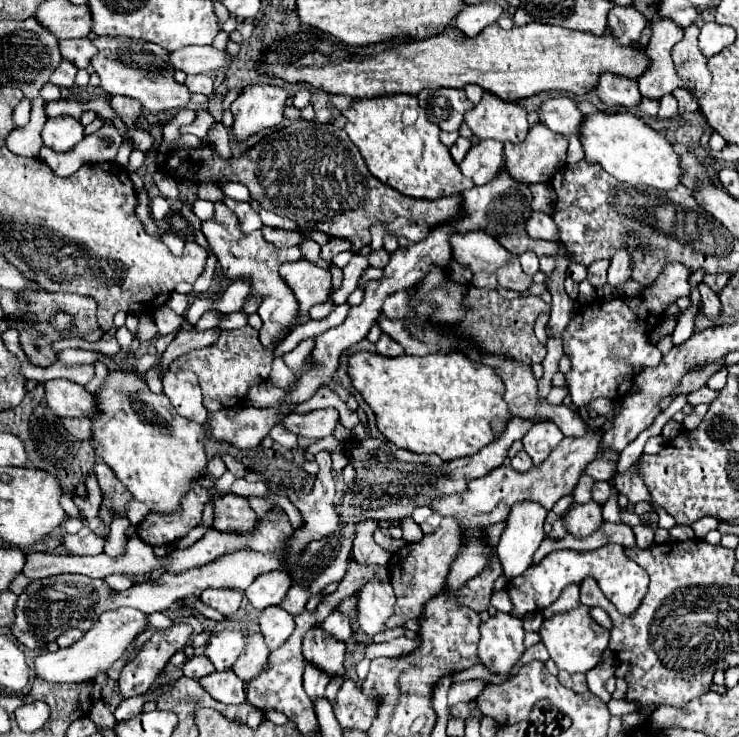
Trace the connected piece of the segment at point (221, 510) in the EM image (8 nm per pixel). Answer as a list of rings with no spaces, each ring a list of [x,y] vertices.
[[[227,493],[215,499],[213,507],[215,507],[213,529],[221,533],[247,533],[251,525],[257,523],[257,515],[249,507],[249,501],[245,497]]]

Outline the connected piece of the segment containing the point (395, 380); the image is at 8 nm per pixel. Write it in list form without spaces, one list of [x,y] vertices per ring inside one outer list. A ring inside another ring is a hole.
[[[357,351],[349,355],[347,373],[353,389],[359,391],[363,401],[373,409],[377,429],[383,433],[383,437],[393,445],[413,453],[425,453],[425,455],[435,453],[443,461],[453,461],[459,457],[473,455],[495,439],[489,425],[491,419],[511,417],[501,397],[501,393],[505,391],[505,385],[501,385],[501,379],[495,377],[493,369],[473,367],[473,363],[465,355],[455,351],[445,355],[435,353],[425,357],[409,357],[409,355],[383,357],[371,351]]]

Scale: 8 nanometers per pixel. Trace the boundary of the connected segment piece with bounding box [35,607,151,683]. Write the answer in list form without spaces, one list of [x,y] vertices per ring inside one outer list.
[[[121,607],[121,609],[105,611],[93,623],[93,627],[77,643],[73,643],[71,647],[57,649],[55,653],[47,651],[47,653],[37,655],[35,657],[35,671],[37,671],[37,675],[41,675],[49,683],[83,683],[83,681],[91,681],[97,675],[107,673],[109,667],[119,657],[123,657],[123,653],[129,649],[129,645],[135,641],[135,637],[139,637],[147,629],[151,629],[151,623],[149,623],[147,615],[133,609],[133,607]]]

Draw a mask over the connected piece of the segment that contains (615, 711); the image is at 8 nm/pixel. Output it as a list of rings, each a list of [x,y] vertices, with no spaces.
[[[611,699],[609,701],[609,711],[611,715],[625,715],[625,713],[635,713],[639,709],[639,703],[637,701],[617,701],[617,699]]]

